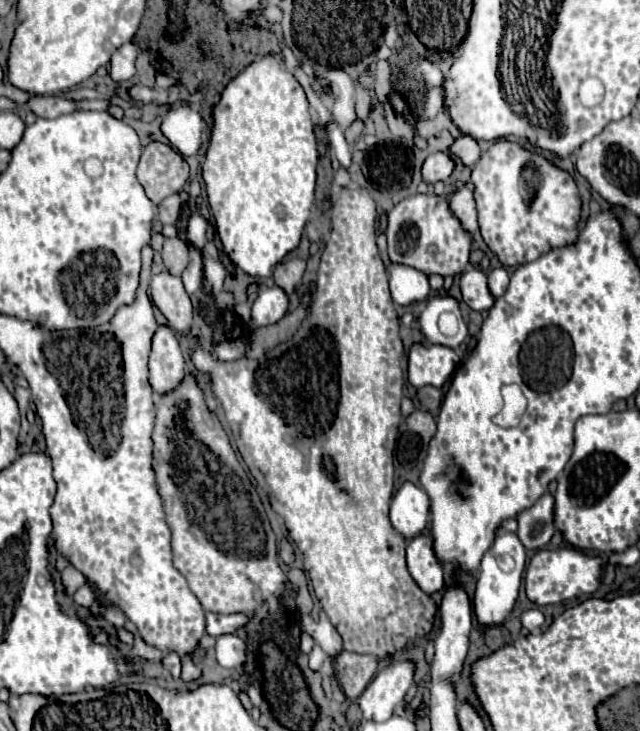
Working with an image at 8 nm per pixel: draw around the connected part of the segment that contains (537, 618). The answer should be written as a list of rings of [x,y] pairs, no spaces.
[[[527,610],[527,612],[523,612],[521,622],[529,632],[535,632],[543,624],[543,614],[539,610]]]

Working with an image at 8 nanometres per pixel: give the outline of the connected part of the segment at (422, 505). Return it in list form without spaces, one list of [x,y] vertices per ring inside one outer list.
[[[405,482],[391,500],[391,524],[407,540],[419,536],[427,528],[429,496],[423,488]]]

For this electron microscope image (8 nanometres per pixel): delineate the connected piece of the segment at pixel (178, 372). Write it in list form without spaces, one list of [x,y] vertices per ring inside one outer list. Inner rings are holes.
[[[159,326],[149,354],[149,384],[157,394],[169,394],[183,382],[185,368],[187,362],[177,338],[167,326]]]

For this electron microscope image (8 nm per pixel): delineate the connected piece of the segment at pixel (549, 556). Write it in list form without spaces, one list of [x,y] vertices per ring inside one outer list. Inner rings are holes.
[[[557,548],[557,550],[539,550],[525,574],[525,592],[527,598],[539,606],[557,604],[581,594],[593,594],[601,586],[603,576],[603,560],[593,554],[585,554],[577,548]]]

